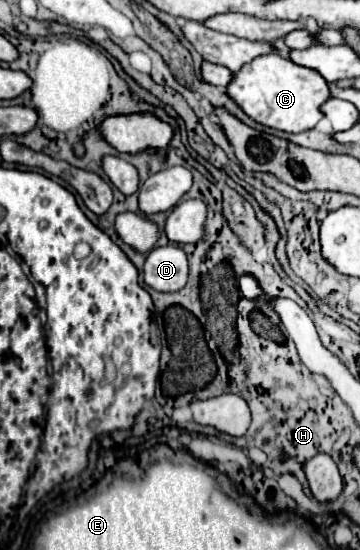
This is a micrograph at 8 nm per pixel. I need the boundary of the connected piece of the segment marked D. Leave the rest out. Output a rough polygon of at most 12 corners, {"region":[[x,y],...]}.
{"region":[[177,245],[155,247],[145,259],[145,283],[179,291],[187,255]]}

